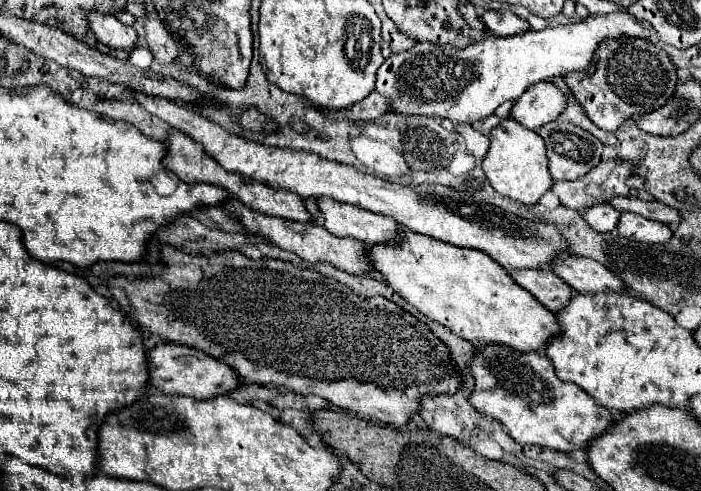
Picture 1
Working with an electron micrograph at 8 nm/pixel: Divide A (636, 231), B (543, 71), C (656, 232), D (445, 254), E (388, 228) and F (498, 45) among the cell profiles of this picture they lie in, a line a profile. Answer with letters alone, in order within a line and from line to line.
A C
B F
D
E

